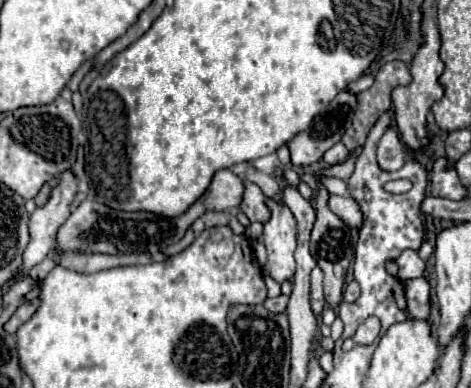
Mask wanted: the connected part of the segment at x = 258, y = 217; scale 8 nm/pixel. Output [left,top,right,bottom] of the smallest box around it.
[238,180,270,222]

